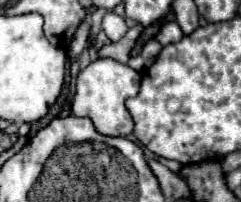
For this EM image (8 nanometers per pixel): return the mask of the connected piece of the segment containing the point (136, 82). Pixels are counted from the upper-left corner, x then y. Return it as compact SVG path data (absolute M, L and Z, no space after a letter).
M98 58L90 62L76 78L76 90L72 96L72 104L64 110L64 116L86 116L96 126L96 132L104 136L128 136L134 130L134 122L130 112L124 106L128 96L136 96L140 88L140 74L126 64L114 62L110 58Z

